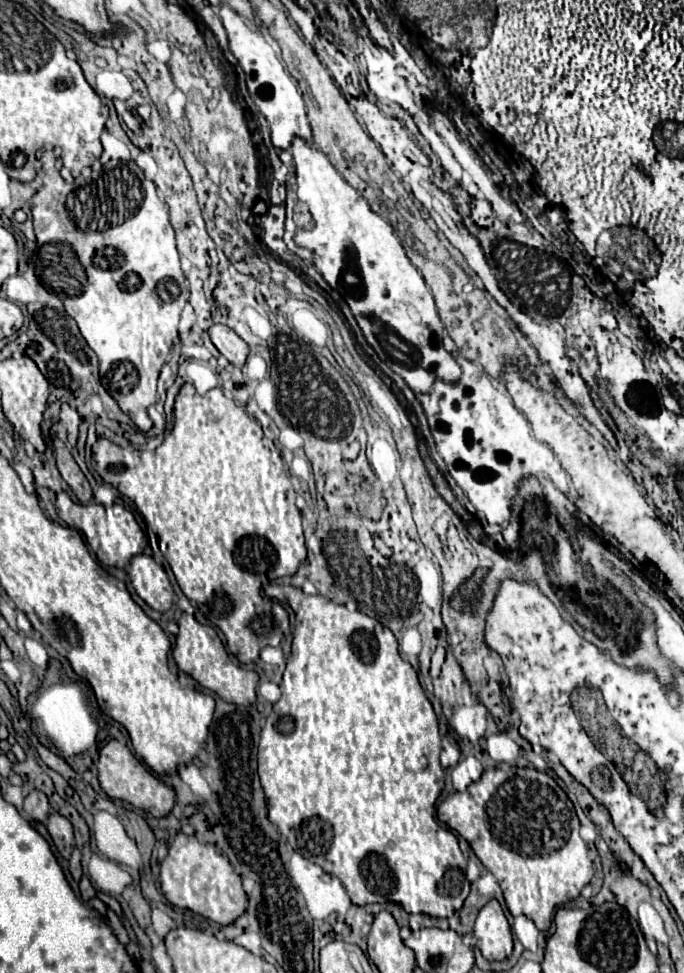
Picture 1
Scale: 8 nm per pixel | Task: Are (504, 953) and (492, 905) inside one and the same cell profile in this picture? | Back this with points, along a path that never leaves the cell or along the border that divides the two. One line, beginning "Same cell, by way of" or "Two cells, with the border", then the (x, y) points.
Same cell, by way of (494, 930)

